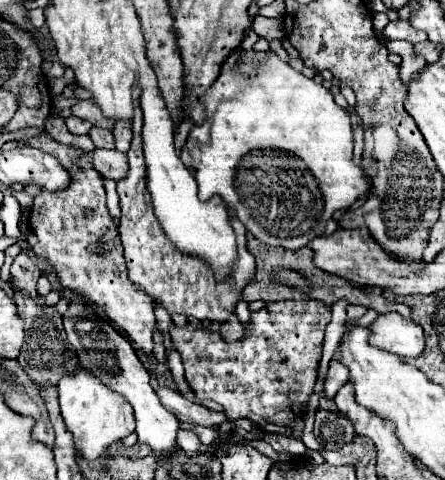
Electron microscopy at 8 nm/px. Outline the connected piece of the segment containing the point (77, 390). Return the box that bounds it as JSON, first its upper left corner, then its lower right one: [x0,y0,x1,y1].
[57,369,135,461]

